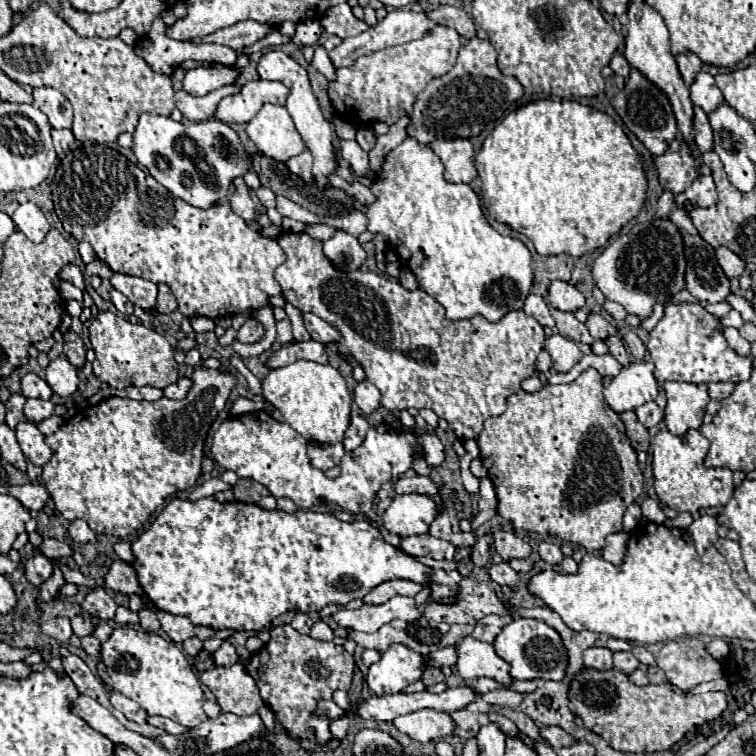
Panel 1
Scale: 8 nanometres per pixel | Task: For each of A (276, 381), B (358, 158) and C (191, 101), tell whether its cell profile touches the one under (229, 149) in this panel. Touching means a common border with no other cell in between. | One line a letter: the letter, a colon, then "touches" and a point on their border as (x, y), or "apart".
A: apart
B: apart
C: touches (199, 120)

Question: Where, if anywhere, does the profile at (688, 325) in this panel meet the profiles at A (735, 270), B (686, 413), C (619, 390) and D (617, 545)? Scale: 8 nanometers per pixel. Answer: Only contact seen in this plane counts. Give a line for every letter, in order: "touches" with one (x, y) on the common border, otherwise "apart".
A: apart
B: touches (684, 380)
C: touches (653, 372)
D: apart

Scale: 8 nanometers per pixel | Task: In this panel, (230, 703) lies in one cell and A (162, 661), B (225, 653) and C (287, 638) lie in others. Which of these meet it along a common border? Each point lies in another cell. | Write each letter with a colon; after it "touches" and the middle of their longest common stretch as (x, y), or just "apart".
A: touches (200, 681)
B: touches (226, 665)
C: touches (255, 683)

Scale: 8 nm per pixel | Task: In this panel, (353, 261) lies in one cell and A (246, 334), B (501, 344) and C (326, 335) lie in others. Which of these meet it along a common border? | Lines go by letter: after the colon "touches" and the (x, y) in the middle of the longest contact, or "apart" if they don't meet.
A: apart
B: touches (334, 263)
C: apart

